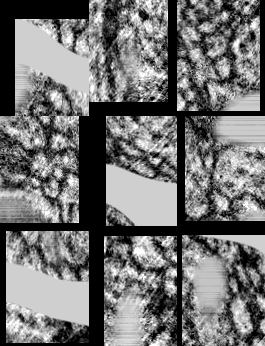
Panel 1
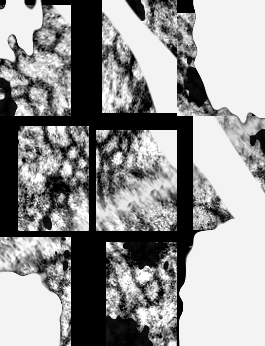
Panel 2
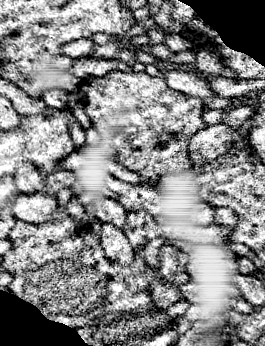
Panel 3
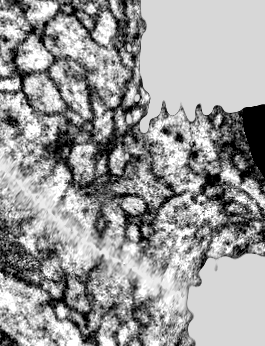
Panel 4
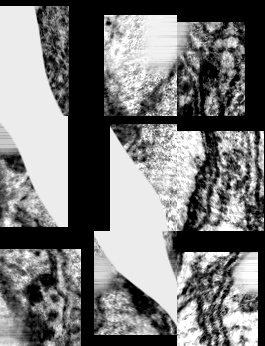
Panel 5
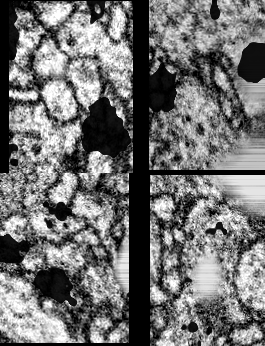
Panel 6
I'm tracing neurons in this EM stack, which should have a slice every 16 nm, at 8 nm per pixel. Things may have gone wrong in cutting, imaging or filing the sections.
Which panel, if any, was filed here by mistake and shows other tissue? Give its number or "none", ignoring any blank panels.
5

